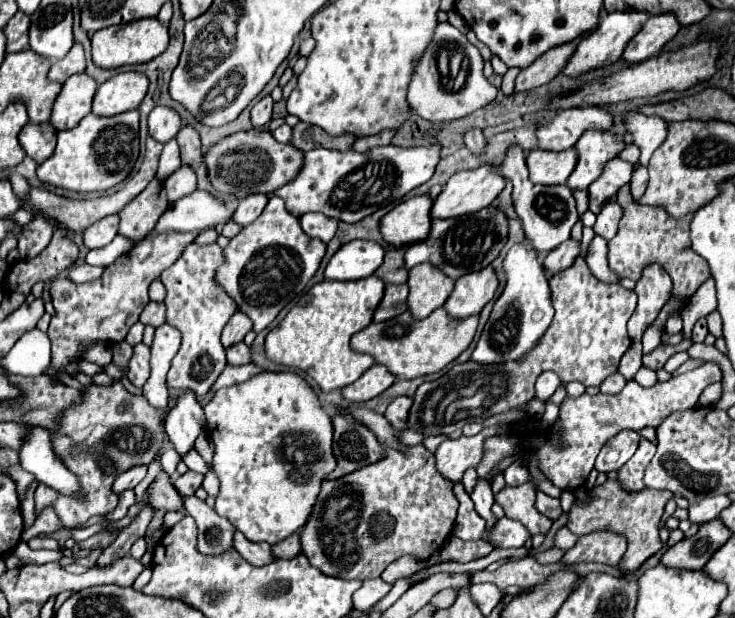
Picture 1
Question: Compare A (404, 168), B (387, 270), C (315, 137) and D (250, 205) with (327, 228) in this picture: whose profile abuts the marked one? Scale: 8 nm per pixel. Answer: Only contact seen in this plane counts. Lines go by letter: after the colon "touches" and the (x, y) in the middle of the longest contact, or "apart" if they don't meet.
A: touches (322, 214)
B: apart
C: apart
D: apart

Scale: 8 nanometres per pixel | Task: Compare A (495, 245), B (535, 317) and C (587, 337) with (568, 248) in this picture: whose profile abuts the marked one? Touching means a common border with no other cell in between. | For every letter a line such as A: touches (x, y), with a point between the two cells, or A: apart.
A: apart
B: touches (543, 268)
C: touches (565, 268)

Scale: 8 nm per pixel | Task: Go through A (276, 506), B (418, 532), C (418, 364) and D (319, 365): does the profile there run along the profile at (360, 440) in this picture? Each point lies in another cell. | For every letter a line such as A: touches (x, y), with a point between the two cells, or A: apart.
A: touches (332, 445)
B: touches (360, 467)
C: apart
D: apart

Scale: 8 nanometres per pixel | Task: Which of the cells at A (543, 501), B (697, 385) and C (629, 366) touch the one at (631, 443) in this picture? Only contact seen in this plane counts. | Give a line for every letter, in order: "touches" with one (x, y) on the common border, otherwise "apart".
A: apart
B: touches (611, 438)
C: apart

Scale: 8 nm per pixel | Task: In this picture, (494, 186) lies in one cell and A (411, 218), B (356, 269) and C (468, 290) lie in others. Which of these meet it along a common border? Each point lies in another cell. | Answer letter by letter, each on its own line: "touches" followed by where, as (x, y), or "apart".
A: touches (431, 208)
B: apart
C: apart

